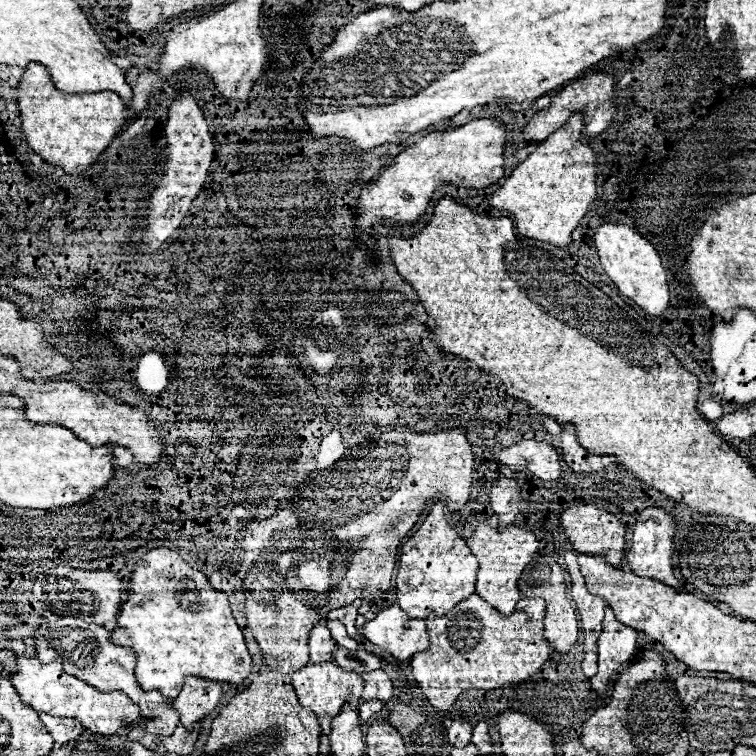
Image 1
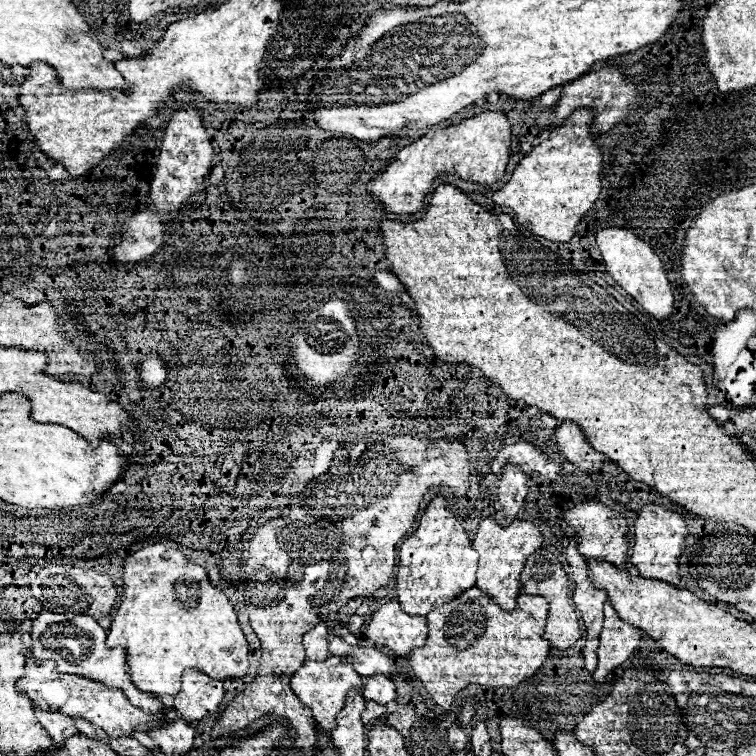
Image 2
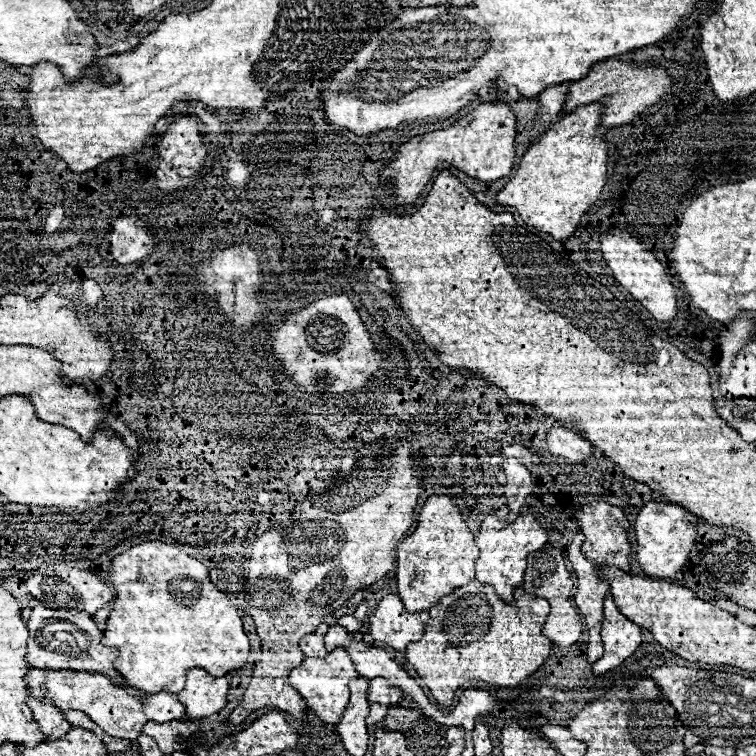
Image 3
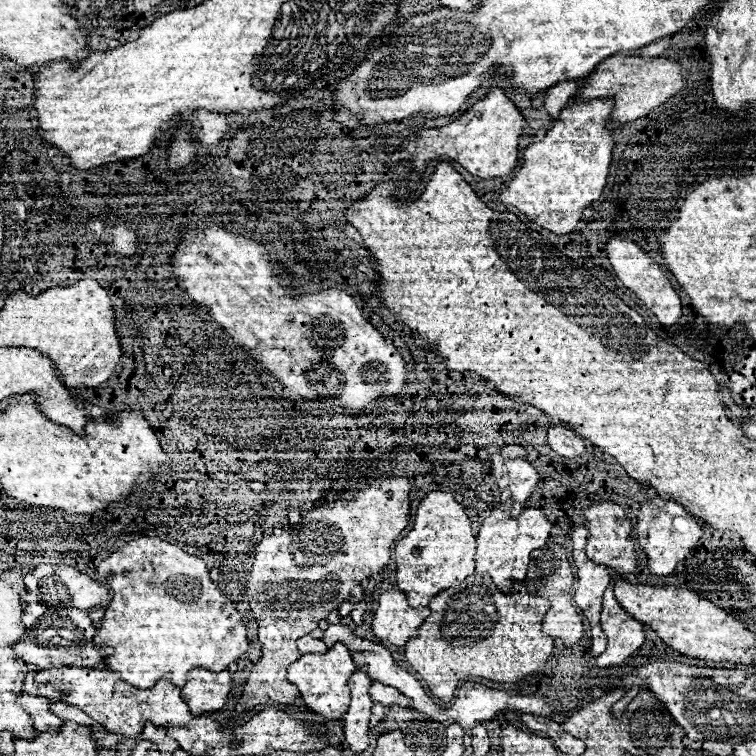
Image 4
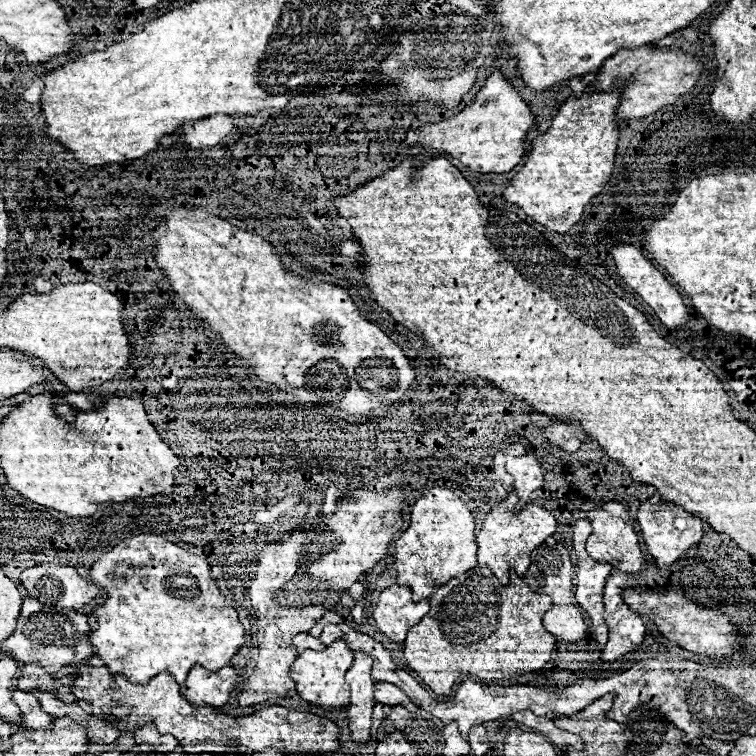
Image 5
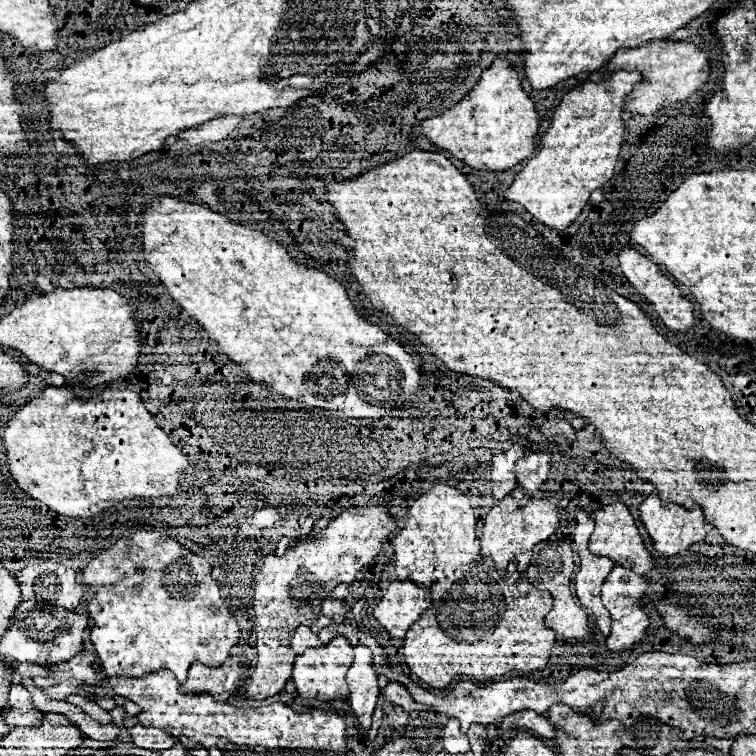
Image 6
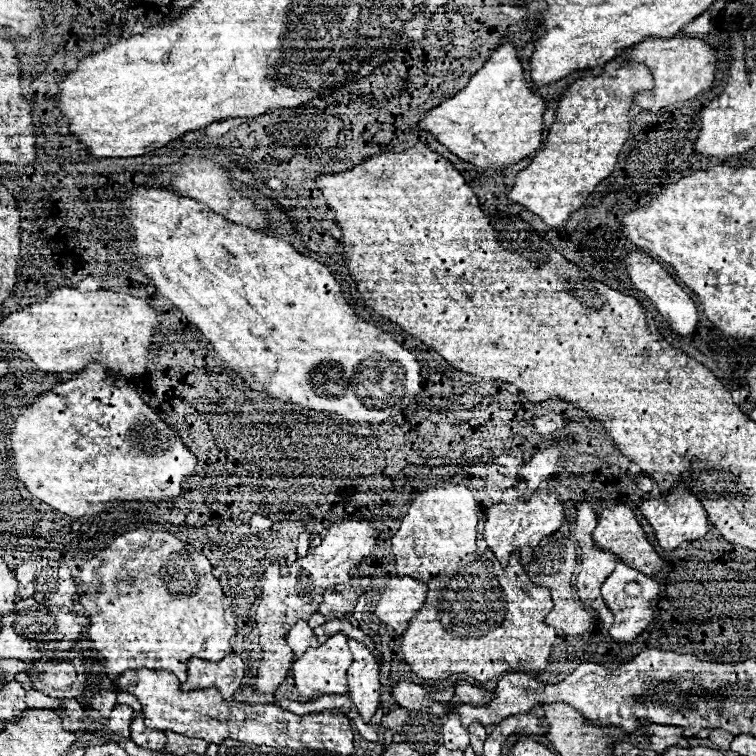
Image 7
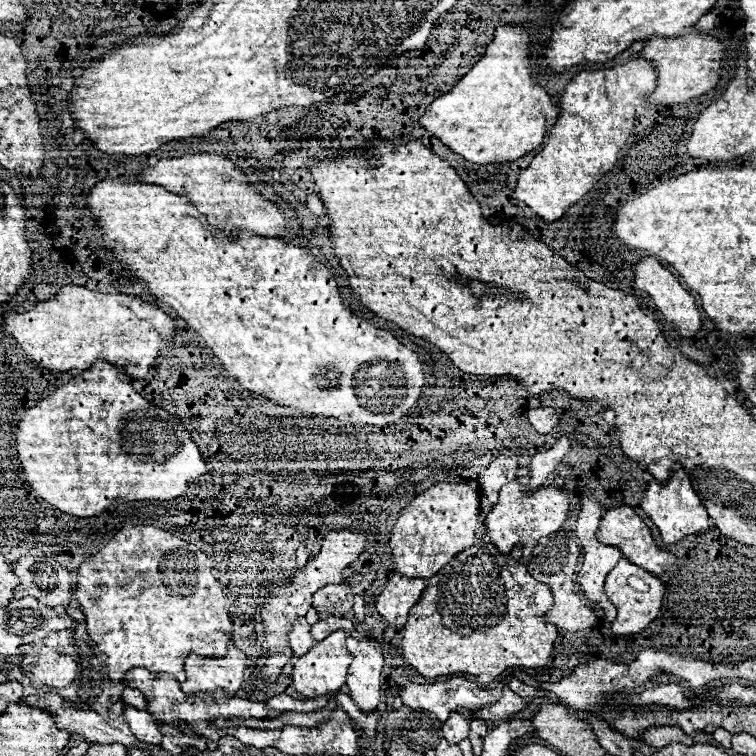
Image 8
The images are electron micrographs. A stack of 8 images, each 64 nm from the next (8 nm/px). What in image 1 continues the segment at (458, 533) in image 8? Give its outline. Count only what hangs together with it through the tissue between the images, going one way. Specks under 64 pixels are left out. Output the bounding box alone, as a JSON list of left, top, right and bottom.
[396,504,476,620]

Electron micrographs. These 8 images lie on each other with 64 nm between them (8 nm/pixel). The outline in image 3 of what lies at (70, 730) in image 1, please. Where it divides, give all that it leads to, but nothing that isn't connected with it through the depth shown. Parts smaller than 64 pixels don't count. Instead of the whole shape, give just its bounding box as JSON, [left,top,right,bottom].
[26,696,70,738]

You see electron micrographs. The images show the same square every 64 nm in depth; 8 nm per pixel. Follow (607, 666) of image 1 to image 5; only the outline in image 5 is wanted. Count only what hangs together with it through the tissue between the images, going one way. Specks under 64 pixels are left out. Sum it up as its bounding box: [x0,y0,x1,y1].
[602,570,646,660]

